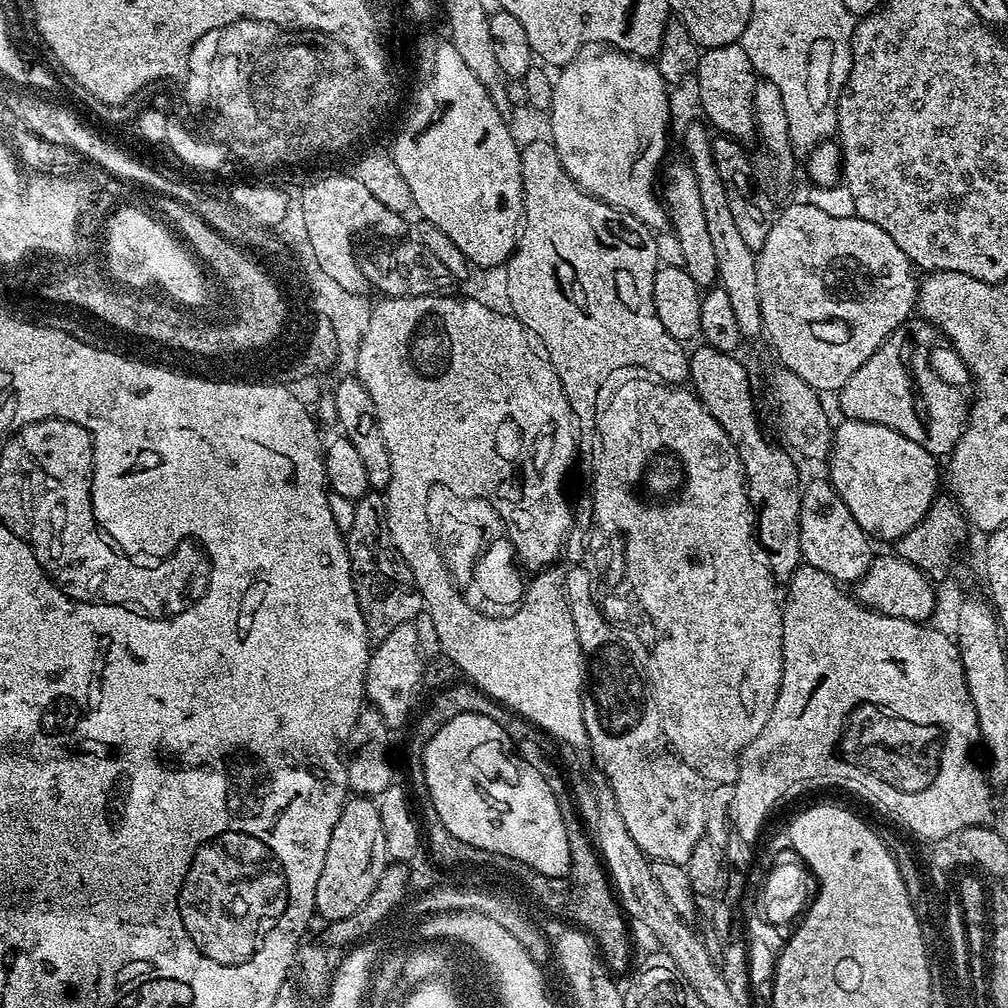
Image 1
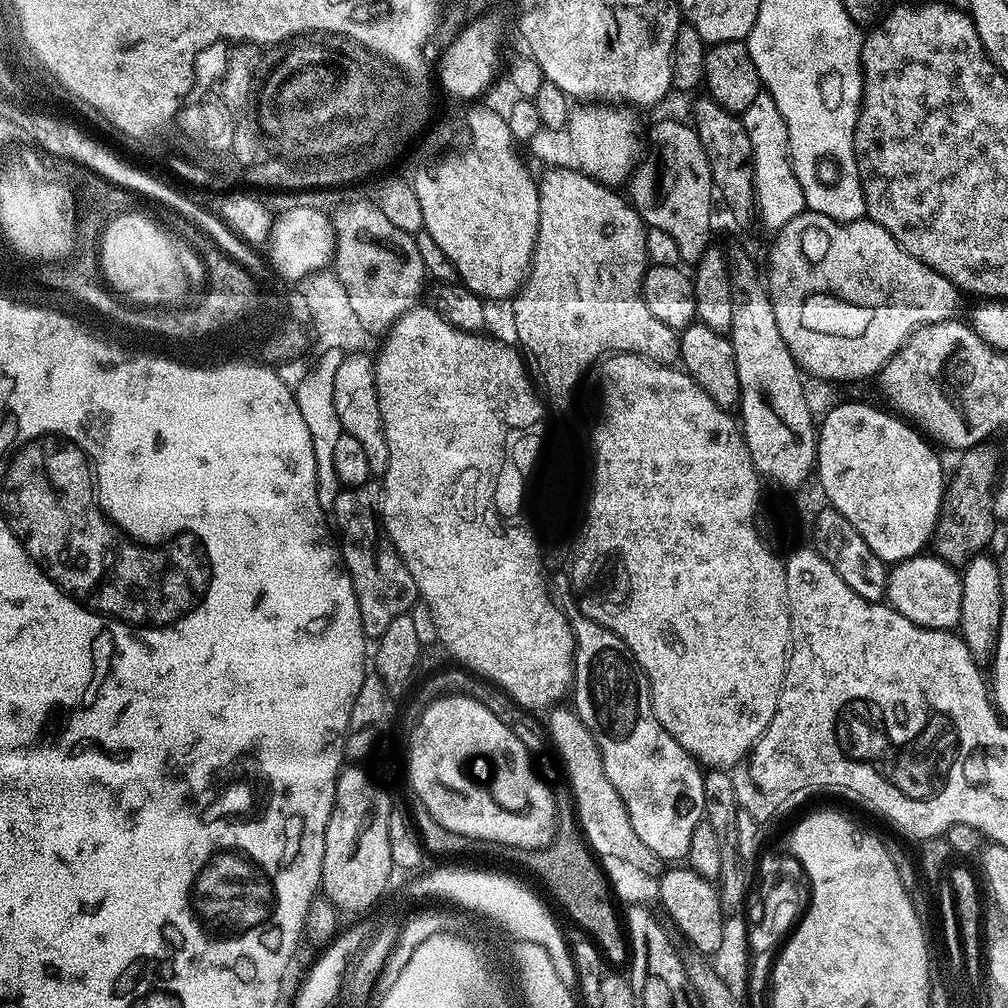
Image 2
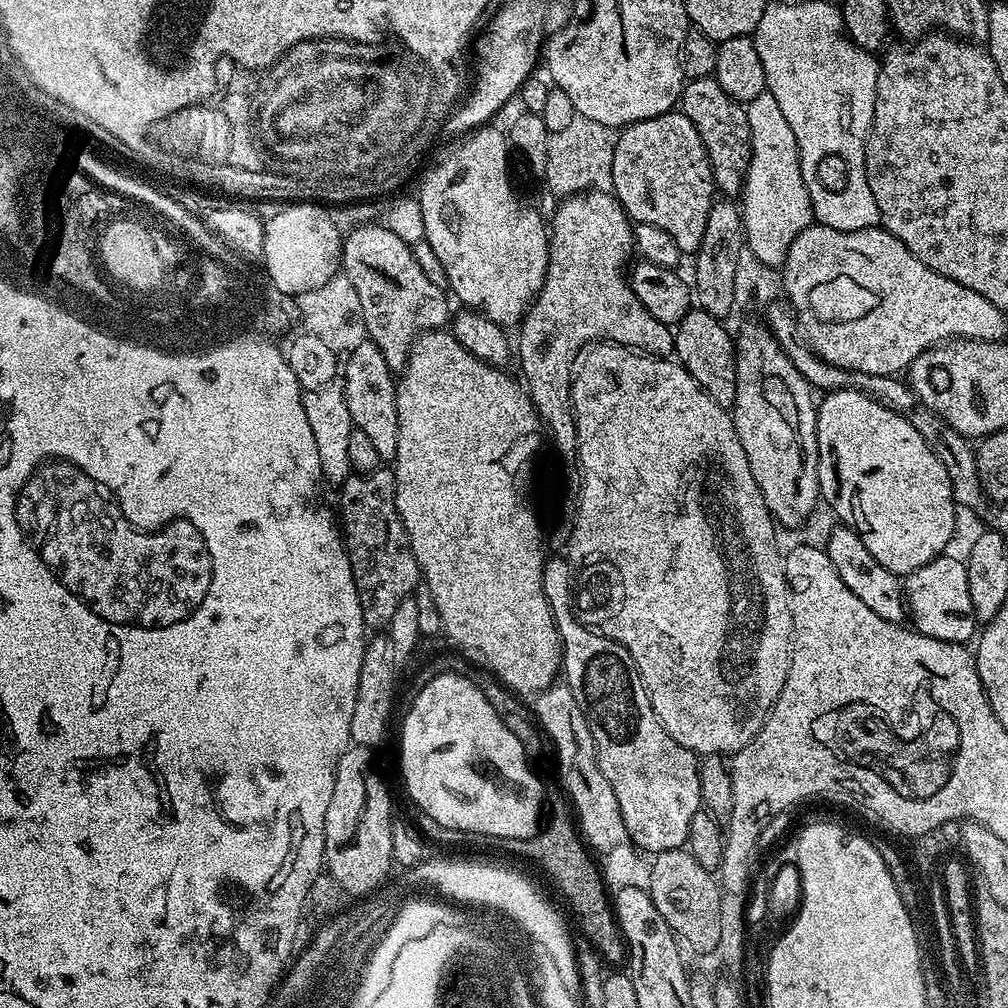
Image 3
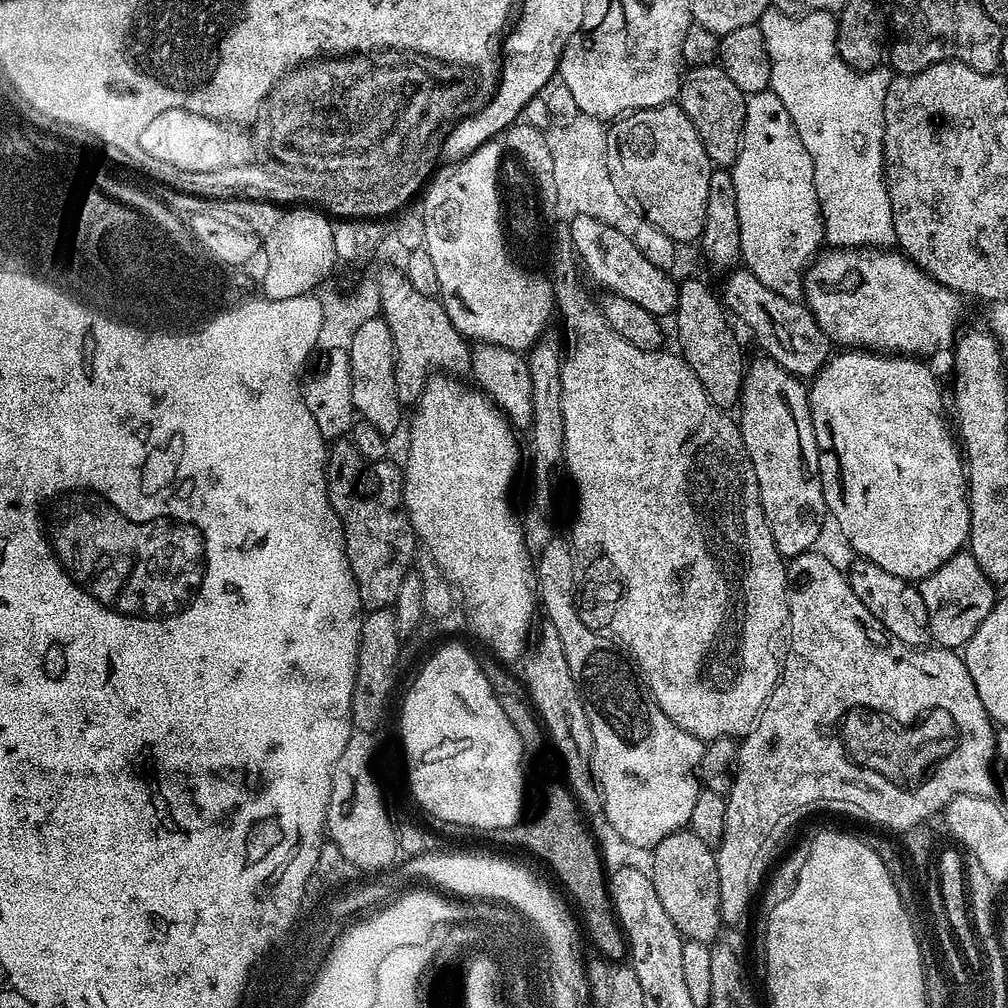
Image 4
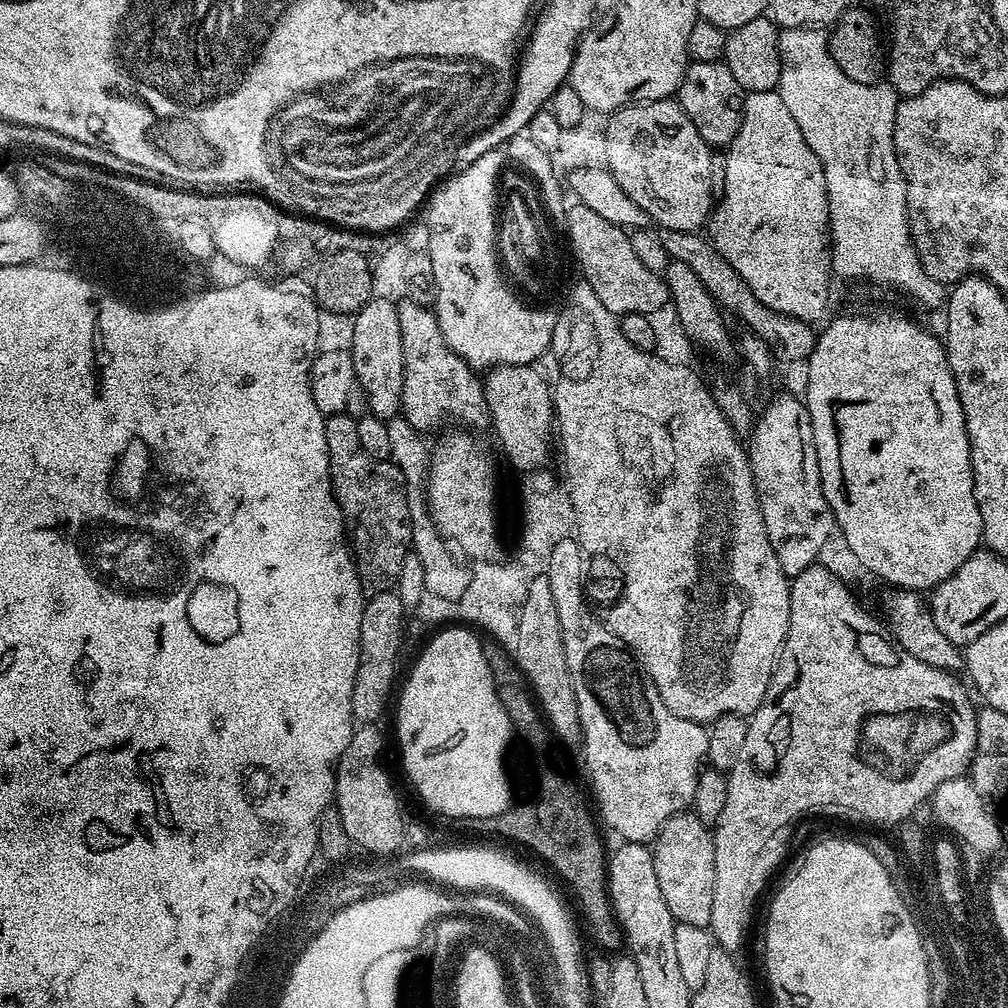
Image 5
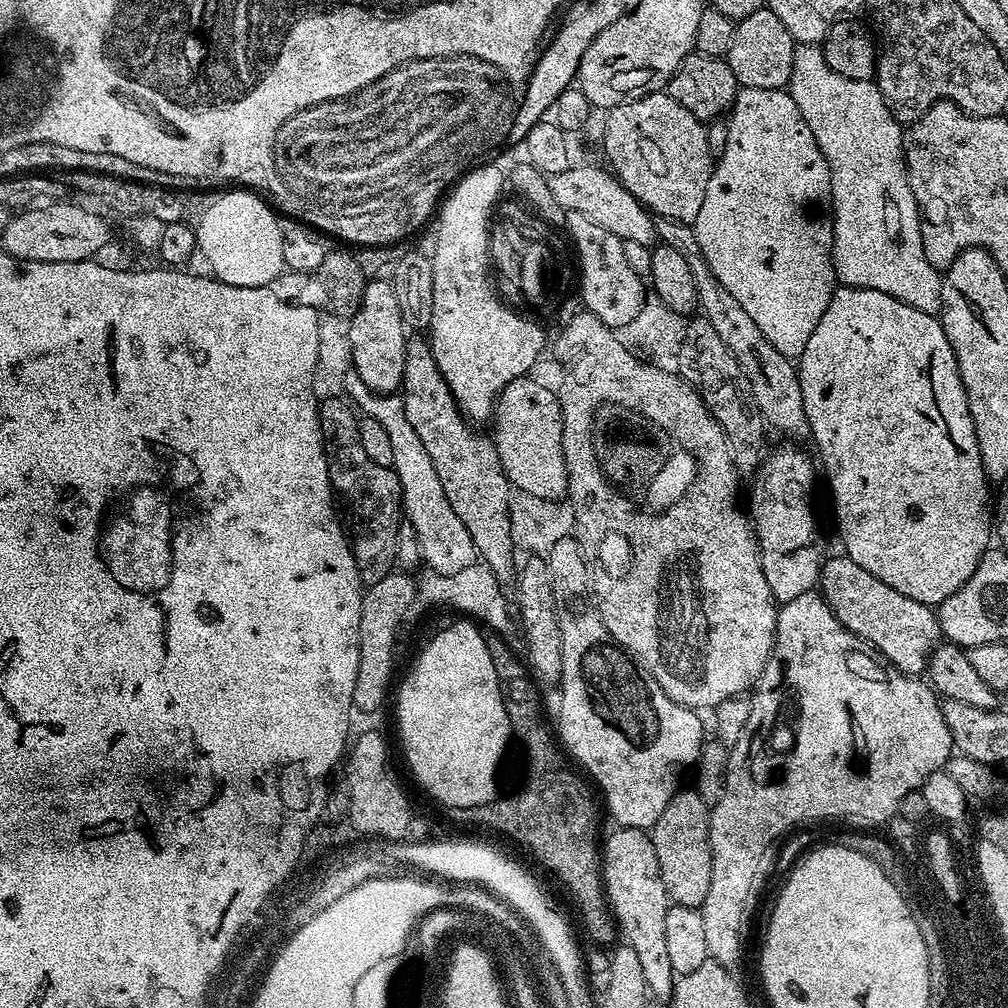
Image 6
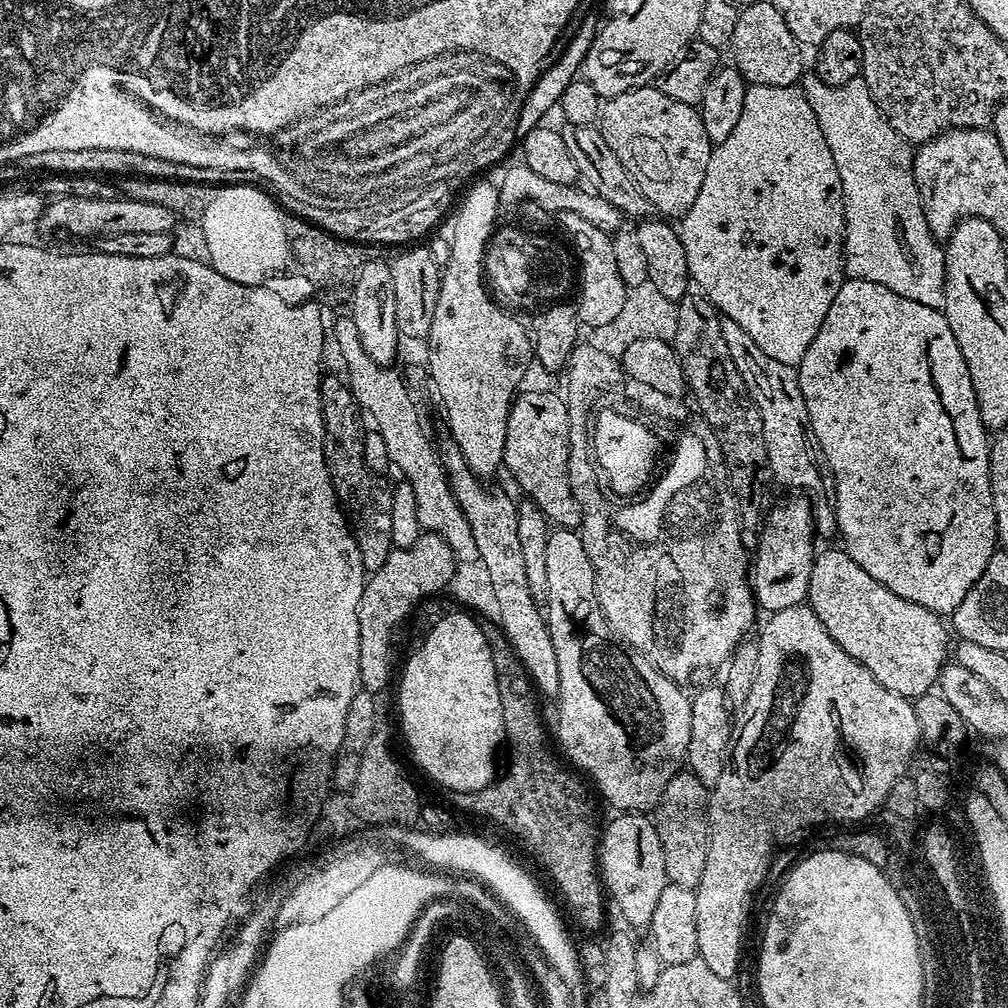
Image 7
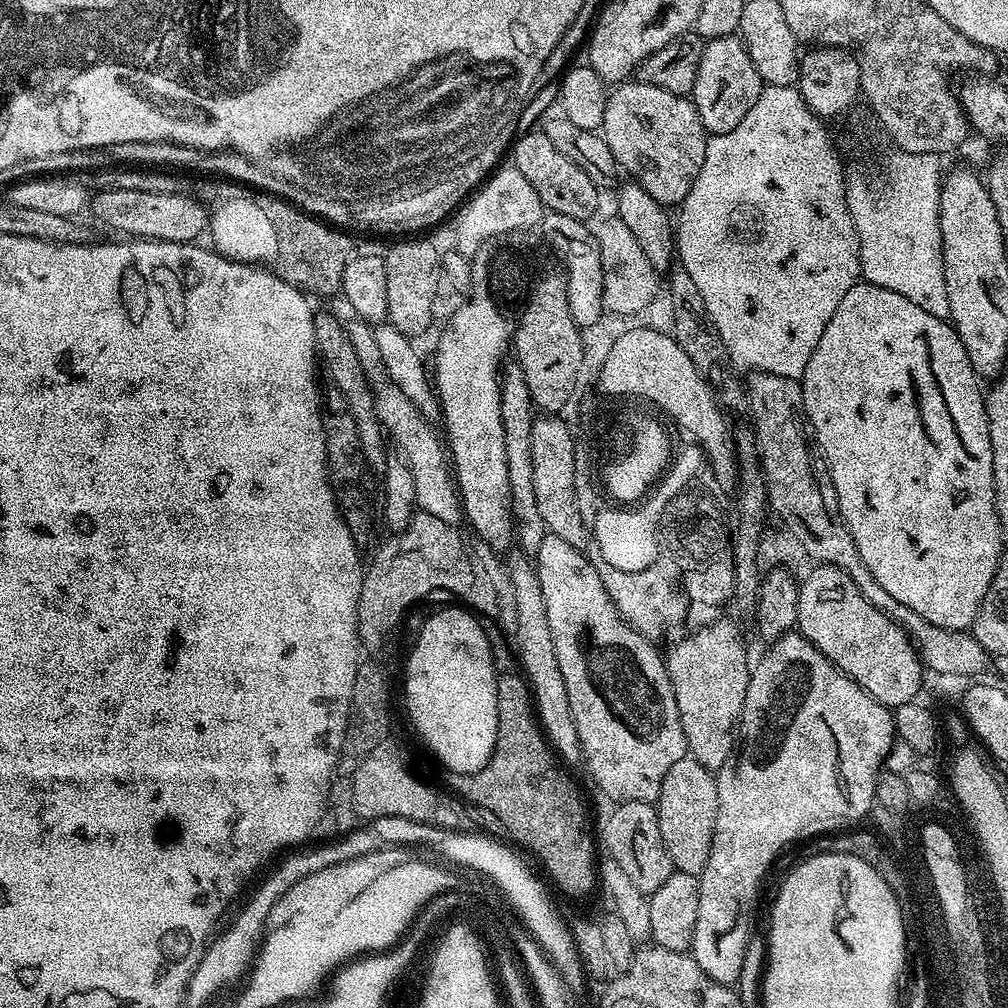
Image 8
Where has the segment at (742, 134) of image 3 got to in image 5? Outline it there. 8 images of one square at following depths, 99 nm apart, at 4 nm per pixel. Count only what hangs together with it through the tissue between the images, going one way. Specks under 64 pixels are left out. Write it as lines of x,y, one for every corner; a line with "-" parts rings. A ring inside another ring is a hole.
692,60
685,67
684,77
680,80
678,103
690,118
690,122
694,122
694,130
698,130
701,138
713,149
720,150
731,144
732,139
738,134
744,113
745,95
744,88
738,86
727,64
718,60

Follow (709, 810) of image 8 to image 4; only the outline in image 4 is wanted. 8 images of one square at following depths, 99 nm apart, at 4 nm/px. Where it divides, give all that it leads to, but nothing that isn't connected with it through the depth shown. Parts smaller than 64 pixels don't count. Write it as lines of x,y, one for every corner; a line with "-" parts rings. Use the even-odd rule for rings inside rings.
681,830
662,838
662,842
651,849
650,856
652,885
658,890
666,914
670,914
670,922
674,922
685,940
711,945
722,932
718,866
713,845
702,842
691,830

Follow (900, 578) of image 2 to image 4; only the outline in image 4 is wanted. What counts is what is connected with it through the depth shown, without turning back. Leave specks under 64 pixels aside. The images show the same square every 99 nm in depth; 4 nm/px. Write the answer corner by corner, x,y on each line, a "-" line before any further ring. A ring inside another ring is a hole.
967,550
955,552
945,564
938,566
938,570
919,581
918,587
926,606
931,639
939,647
949,650
963,649
978,626
986,622
986,614
990,614
998,599
992,581
986,578
986,574
982,574
978,562
974,562
971,552

